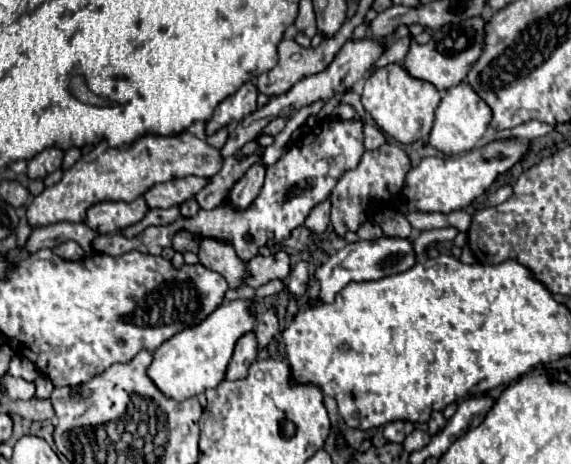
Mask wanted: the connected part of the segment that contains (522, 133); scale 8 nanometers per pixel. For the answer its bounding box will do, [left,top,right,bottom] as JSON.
[494,120,554,140]

